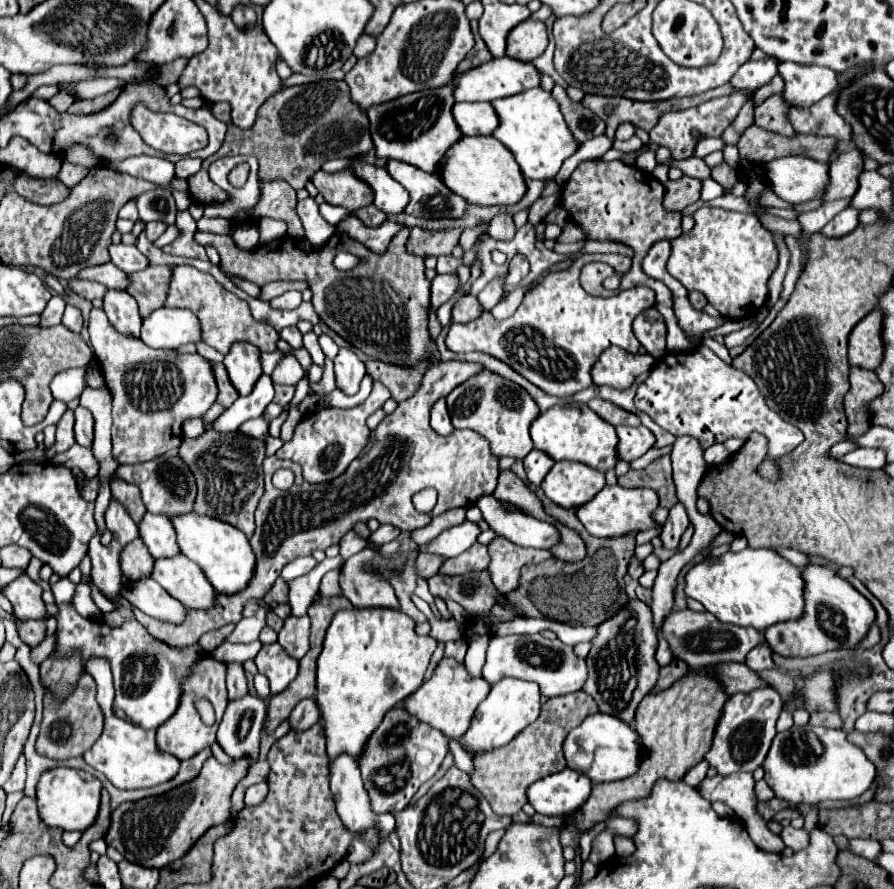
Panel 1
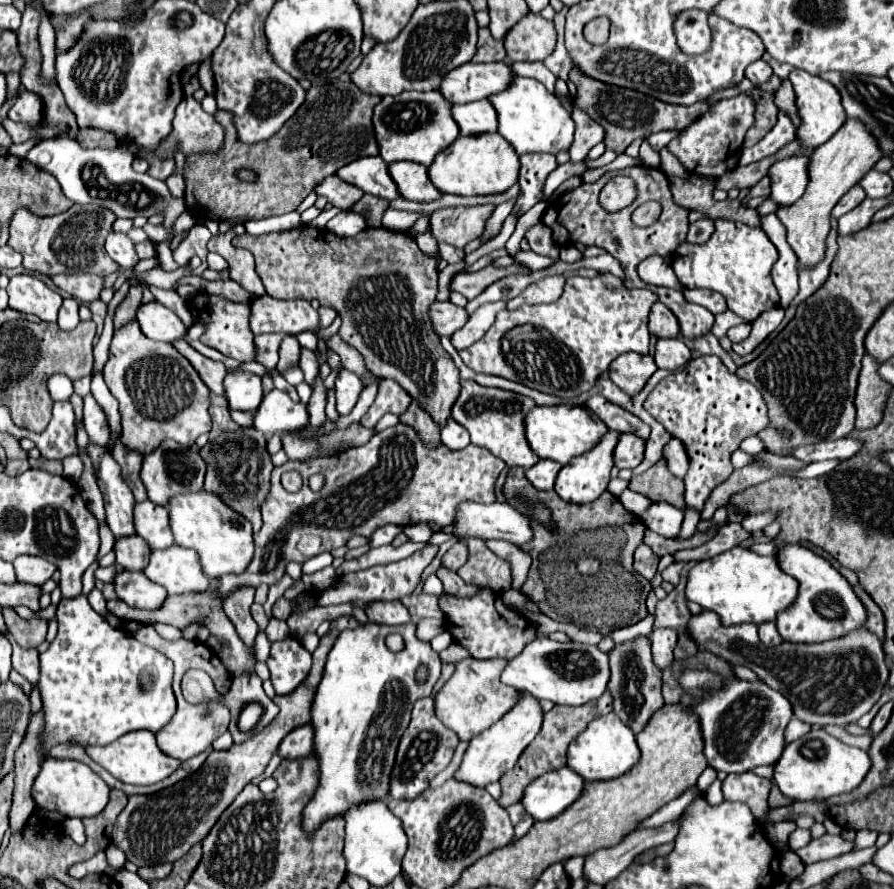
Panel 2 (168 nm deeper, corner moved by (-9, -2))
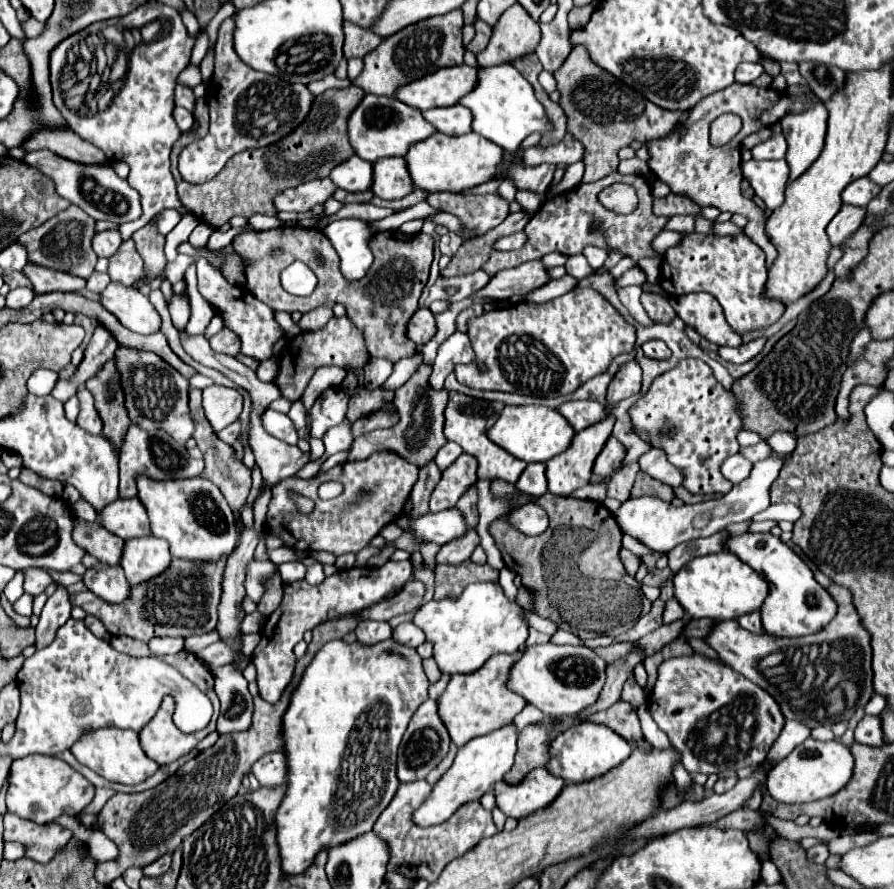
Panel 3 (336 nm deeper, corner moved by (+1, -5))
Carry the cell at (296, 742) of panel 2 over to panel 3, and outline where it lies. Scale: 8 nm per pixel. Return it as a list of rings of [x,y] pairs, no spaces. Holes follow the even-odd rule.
[[[275,751],[275,753],[269,753],[265,757],[261,757],[251,773],[257,777],[259,785],[261,787],[267,787],[267,789],[275,789],[279,785],[285,783],[285,777],[287,777],[287,765],[285,765],[285,753],[283,751]]]

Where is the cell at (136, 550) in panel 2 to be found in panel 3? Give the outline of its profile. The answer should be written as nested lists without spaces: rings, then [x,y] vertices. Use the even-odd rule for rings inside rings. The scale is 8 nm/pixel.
[[[75,519],[73,525],[75,525],[73,541],[81,549],[85,549],[89,555],[99,559],[101,563],[119,565],[119,559],[123,553],[123,543],[125,543],[123,539],[109,533],[103,525],[99,525],[99,521],[89,523],[83,519]]]

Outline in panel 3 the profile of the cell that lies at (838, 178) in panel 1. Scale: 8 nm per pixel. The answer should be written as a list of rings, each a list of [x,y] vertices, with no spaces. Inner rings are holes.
[[[843,205],[841,211],[833,217],[833,221],[827,227],[827,235],[835,247],[841,247],[843,241],[847,241],[863,223],[865,209],[853,207],[853,205]]]

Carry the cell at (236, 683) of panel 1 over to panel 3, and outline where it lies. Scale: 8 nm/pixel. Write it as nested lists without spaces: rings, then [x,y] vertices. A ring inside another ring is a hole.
[[[227,557],[223,561],[211,561],[211,565],[199,565],[199,561],[171,561],[171,569],[167,573],[161,573],[159,577],[153,577],[151,581],[143,581],[143,585],[133,585],[127,601],[119,605],[111,605],[99,597],[95,597],[91,591],[81,591],[81,593],[71,593],[69,601],[73,607],[81,607],[87,615],[93,615],[103,621],[105,629],[115,637],[115,635],[127,635],[131,639],[141,639],[149,641],[153,637],[191,637],[199,633],[209,633],[217,625],[217,605],[221,599],[221,581],[223,581],[223,569],[225,569]]]

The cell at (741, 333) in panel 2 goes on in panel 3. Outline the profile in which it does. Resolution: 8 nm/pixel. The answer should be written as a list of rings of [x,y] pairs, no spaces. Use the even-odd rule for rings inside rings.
[[[689,293],[685,297],[673,297],[671,305],[685,325],[693,327],[701,337],[718,346],[739,347],[741,337],[729,329],[721,305],[707,293]]]

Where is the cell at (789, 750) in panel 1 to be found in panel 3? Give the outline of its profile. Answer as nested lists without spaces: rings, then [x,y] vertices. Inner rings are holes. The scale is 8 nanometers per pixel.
[[[813,737],[805,739],[801,745],[797,745],[791,755],[781,759],[769,773],[767,777],[767,789],[775,801],[781,803],[807,803],[807,801],[817,801],[823,797],[829,797],[843,789],[847,781],[851,779],[853,771],[853,757],[849,749],[839,743],[837,739],[833,741],[815,741]]]

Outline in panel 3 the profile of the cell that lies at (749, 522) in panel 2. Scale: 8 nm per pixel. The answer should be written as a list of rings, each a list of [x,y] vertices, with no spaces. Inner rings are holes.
[[[777,503],[777,505],[769,505],[765,511],[757,513],[753,517],[753,521],[773,519],[773,521],[791,521],[791,523],[795,523],[799,517],[801,517],[801,509],[797,505],[793,505],[793,503]]]

